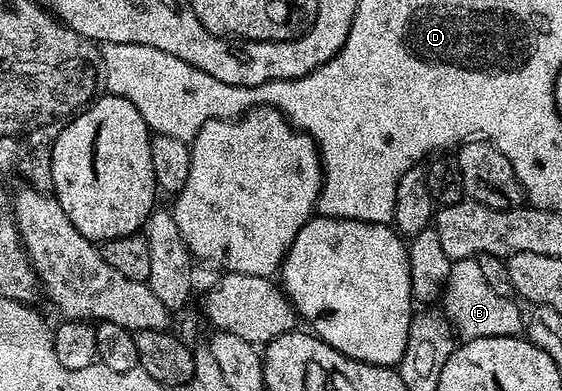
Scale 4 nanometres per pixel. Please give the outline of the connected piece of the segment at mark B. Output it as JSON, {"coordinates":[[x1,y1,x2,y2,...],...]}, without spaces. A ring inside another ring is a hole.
{"coordinates":[[475,258,452,263,447,284,443,288,441,311,463,340,520,335,525,328,525,312,518,306,520,307,512,297,501,297,486,285]]}

